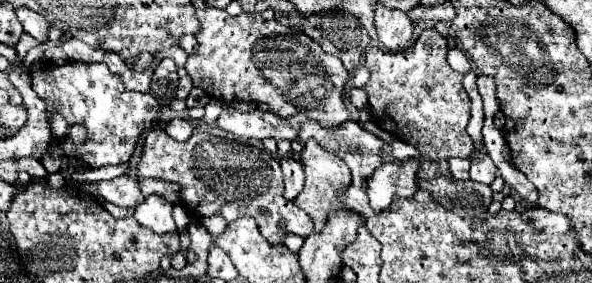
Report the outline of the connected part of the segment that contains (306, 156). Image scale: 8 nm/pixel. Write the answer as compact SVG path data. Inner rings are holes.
M309 139L301 151L301 161L303 161L304 173L307 175L305 179L303 193L298 195L294 203L302 210L307 211L313 219L315 231L323 231L325 221L327 221L327 213L329 211L337 211L337 209L347 209L339 197L337 191L345 189L351 180L350 169L344 161L341 161L337 155L321 149L313 139Z

